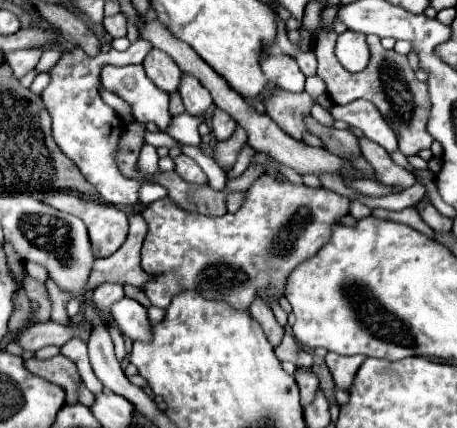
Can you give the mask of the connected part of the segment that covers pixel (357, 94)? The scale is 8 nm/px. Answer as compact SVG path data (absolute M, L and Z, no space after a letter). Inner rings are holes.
M321 20L320 35L314 43L314 53L318 57L318 75L324 79L330 99L336 105L346 105L354 99L372 101L380 109L380 113L384 115L388 125L396 131L398 147L406 157L416 155L420 149L430 149L434 139L426 131L426 121L428 121L430 107L432 107L428 83L416 79L414 69L408 63L408 57L396 53L394 49L384 49L380 45L380 37L373 34L368 35L366 37L368 47L370 47L368 67L364 71L352 73L352 71L344 69L340 65L340 61L336 59L336 53L334 53L336 37L338 35L334 33L334 30L327 30L324 21Z

